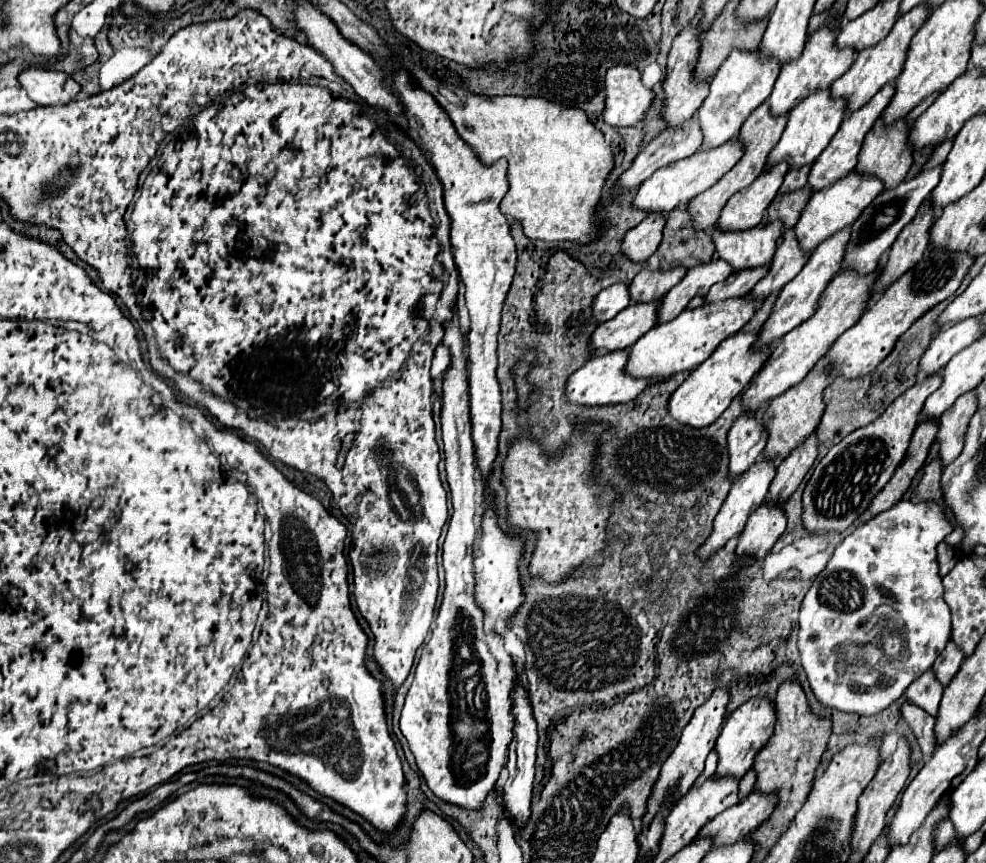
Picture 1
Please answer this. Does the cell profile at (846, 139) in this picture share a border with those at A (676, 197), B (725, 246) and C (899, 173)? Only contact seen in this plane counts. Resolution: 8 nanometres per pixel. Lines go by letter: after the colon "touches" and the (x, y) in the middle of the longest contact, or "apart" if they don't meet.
A: apart
B: apart
C: touches (863, 141)

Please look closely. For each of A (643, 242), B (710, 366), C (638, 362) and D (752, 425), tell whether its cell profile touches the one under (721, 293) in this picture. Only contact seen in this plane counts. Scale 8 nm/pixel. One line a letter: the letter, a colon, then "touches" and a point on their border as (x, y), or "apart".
A: apart
B: apart
C: touches (727, 298)
D: apart

